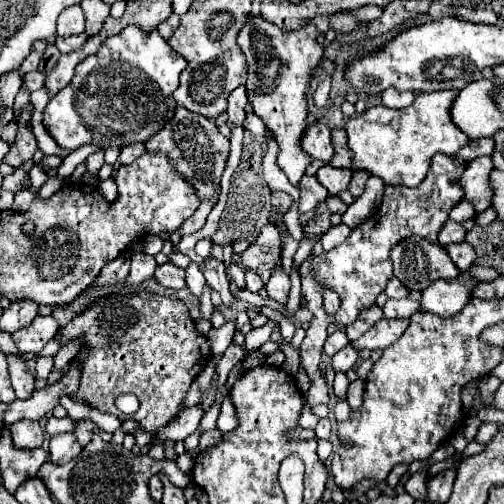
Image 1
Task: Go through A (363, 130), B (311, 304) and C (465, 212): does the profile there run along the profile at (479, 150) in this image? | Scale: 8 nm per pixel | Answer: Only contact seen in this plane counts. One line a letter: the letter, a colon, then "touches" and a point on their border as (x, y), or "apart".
A: touches (462, 147)
B: touches (459, 159)
C: apart

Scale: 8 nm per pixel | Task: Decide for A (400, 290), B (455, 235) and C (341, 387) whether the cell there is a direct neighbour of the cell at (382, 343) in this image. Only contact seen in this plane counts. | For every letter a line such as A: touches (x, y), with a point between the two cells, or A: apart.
A: apart
B: apart
C: apart

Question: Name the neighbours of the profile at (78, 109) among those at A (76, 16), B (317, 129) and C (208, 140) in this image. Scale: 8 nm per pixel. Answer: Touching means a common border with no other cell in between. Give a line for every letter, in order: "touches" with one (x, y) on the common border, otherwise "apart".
A: apart
B: apart
C: touches (163, 126)

